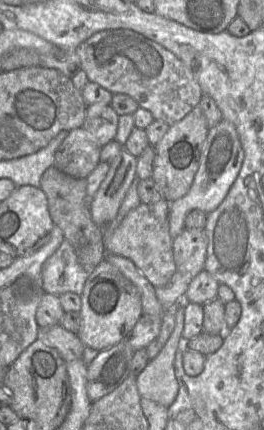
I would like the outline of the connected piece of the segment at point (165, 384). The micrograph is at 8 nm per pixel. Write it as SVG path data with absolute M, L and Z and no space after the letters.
M175 307L175 327L159 354L149 360L147 366L136 377L139 394L169 408L176 399L179 384L175 376L174 360L177 351L184 347L182 332L184 327L184 307Z

